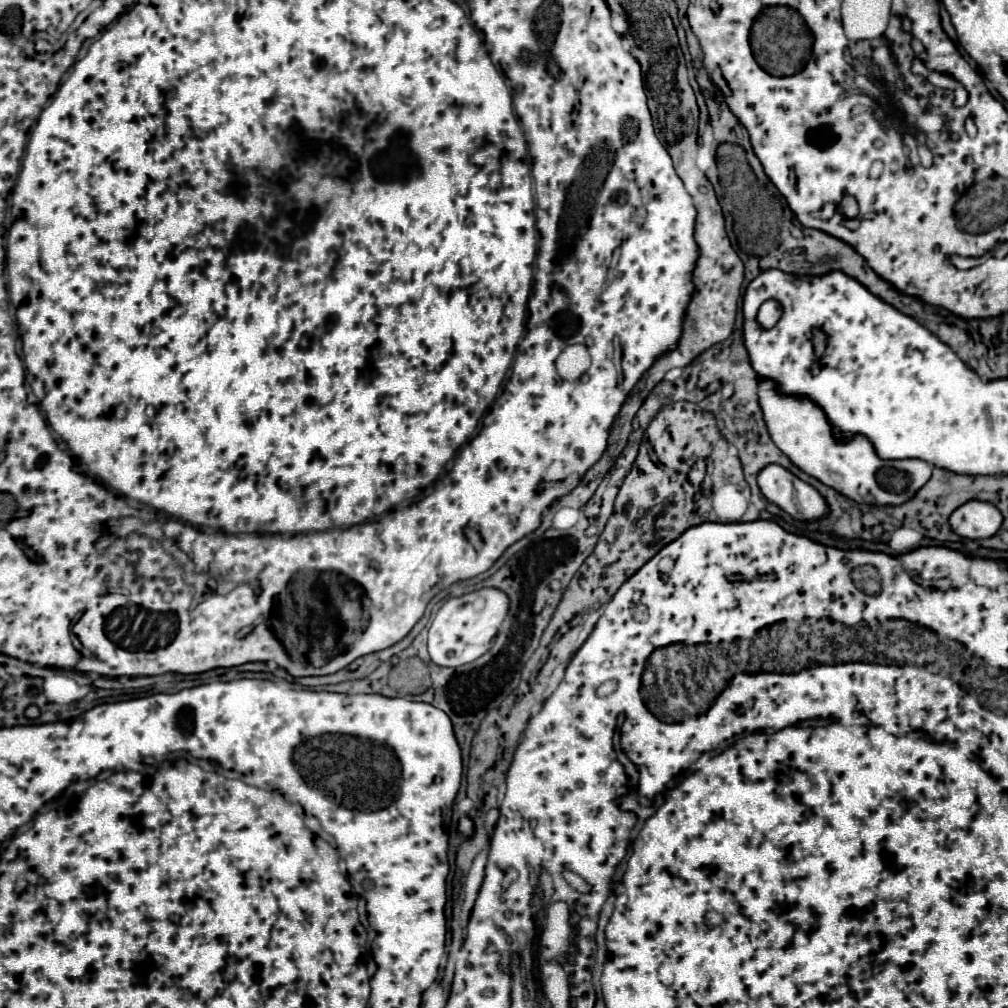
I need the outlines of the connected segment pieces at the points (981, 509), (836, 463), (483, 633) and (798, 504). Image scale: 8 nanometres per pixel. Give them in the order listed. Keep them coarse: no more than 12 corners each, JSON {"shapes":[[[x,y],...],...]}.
{"shapes":[[[968,501],[950,517],[966,539],[994,537],[1002,513],[984,501]],[[758,385],[776,447],[866,505],[902,505],[930,481],[920,459],[884,461],[840,445],[806,397]],[[480,589],[448,599],[428,629],[440,667],[482,657],[508,597]],[[768,465],[758,477],[764,497],[798,521],[830,513],[808,483]]]}

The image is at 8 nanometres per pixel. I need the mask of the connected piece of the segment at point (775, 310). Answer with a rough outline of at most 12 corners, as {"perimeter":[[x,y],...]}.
{"perimeter":[[774,299],[762,303],[758,321],[766,329],[778,323],[780,303]]}

